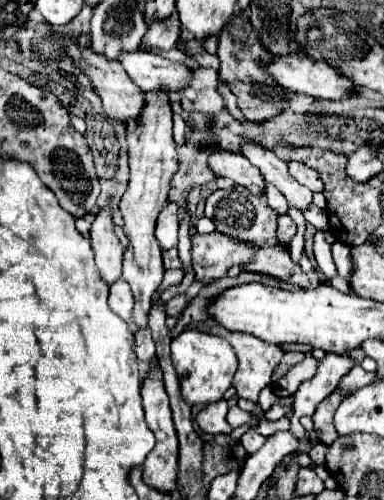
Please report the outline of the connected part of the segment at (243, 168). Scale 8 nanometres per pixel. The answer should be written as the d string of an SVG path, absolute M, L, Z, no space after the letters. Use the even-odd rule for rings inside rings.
M214 149L208 157L208 167L216 177L228 177L236 185L248 187L252 193L264 193L264 179L260 171L250 165L250 161L242 153Z

